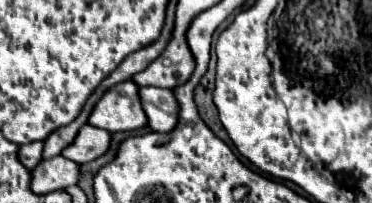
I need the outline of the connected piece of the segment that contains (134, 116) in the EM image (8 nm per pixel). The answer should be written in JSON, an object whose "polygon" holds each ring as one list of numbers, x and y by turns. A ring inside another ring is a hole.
{"polygon":[[133,80,111,88,95,106,91,126,107,132,131,132,147,126,147,114,139,104,139,86]]}

